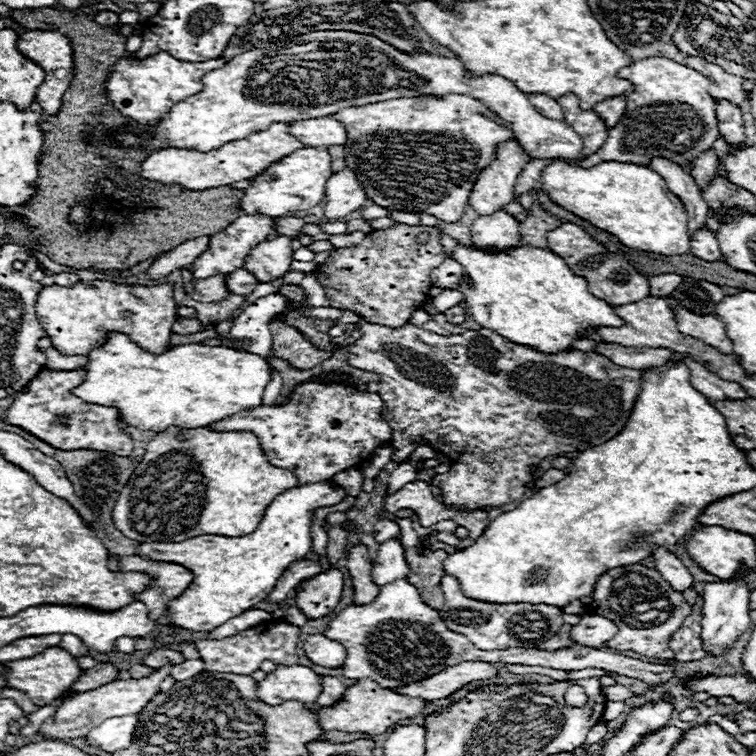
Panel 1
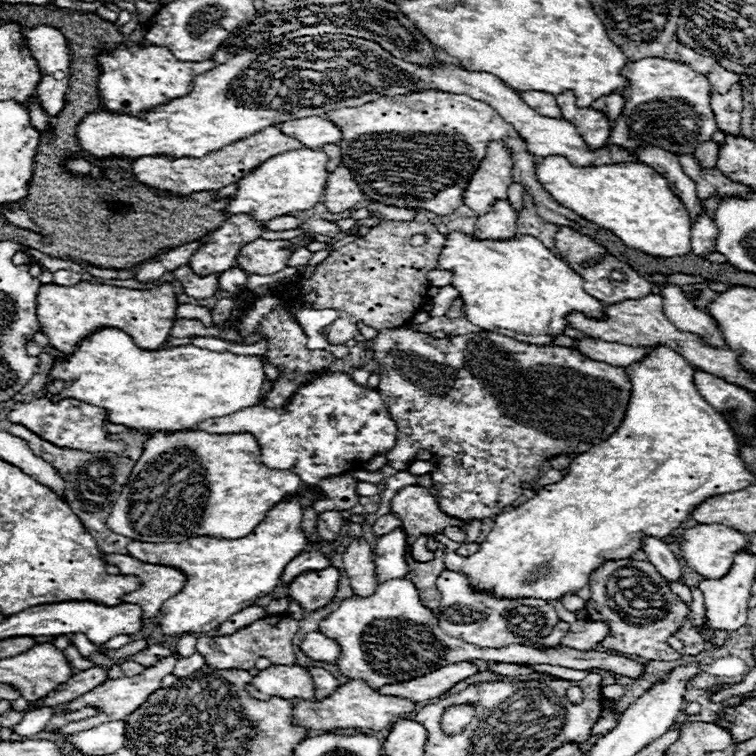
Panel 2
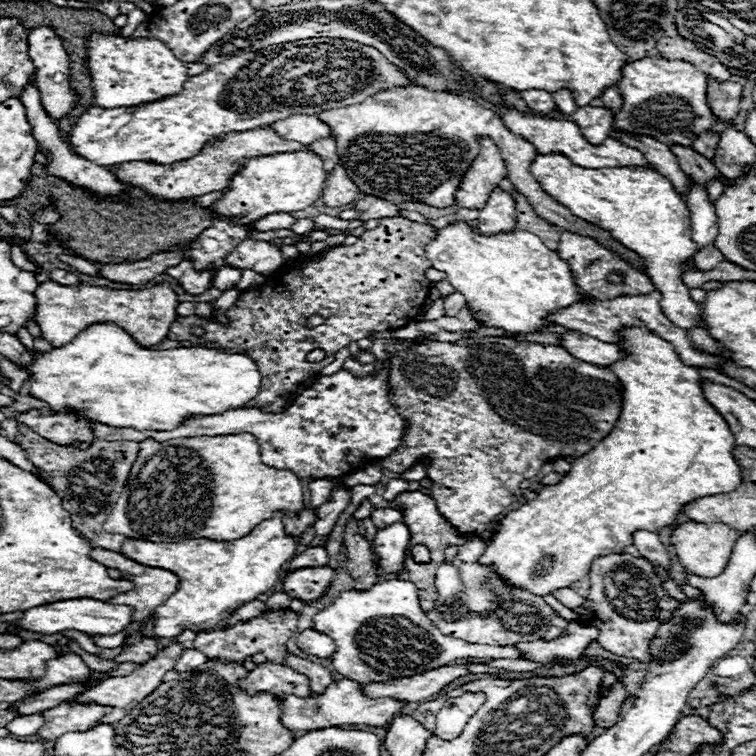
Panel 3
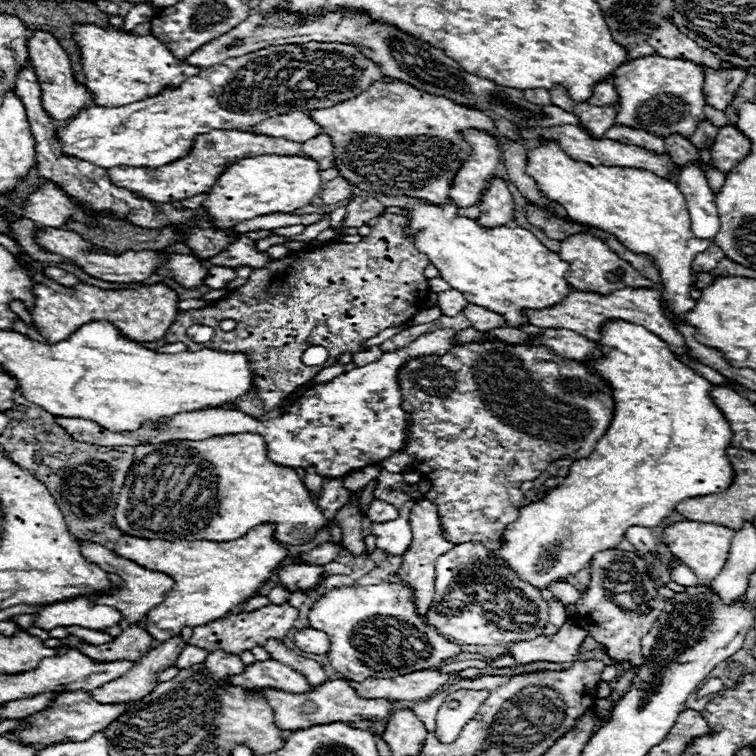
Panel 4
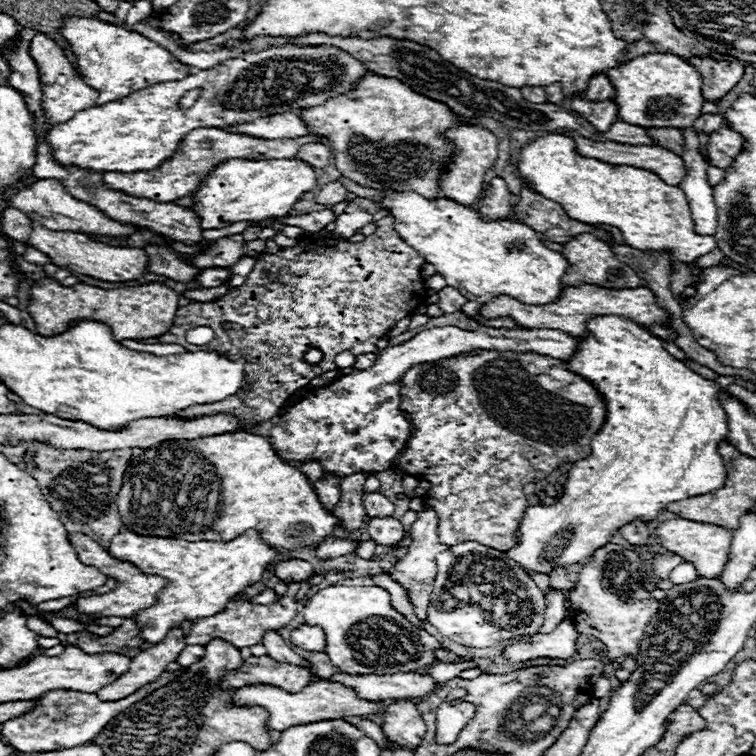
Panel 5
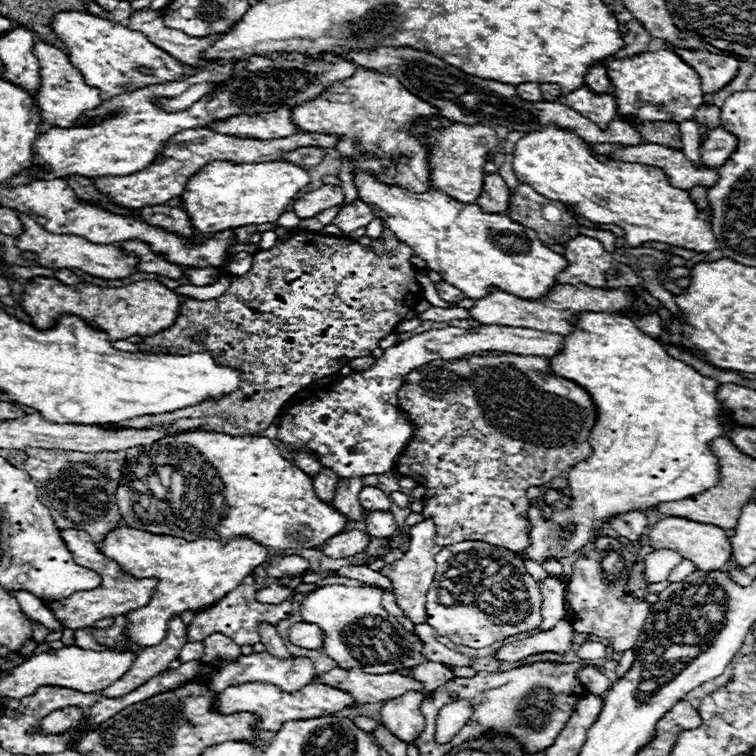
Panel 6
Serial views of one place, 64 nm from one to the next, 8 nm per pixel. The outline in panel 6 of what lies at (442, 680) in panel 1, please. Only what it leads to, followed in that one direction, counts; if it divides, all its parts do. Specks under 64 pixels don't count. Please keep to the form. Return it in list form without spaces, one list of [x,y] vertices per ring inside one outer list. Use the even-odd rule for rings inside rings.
[[[332,668],[314,678],[316,684],[328,684],[332,688],[348,692],[356,704],[374,704],[380,700],[390,700],[402,696],[408,690],[422,690],[422,684],[410,676],[402,674],[364,674],[358,668]]]

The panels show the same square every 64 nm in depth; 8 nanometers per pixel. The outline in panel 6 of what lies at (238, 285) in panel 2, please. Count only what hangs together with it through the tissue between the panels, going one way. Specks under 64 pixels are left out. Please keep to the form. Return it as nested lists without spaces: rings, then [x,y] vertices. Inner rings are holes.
[[[186,268],[184,276],[194,286],[206,286],[206,284],[214,282],[214,278],[218,278],[220,272],[218,272],[218,268]]]

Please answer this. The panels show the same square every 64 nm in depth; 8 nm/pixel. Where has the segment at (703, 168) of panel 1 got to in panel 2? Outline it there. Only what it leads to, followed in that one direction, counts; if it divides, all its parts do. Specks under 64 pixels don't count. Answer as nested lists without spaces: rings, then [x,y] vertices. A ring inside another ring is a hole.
[[[708,140],[694,150],[694,156],[698,156],[700,164],[706,164],[708,168],[714,168],[716,166],[716,156],[718,156],[718,144],[714,140]]]

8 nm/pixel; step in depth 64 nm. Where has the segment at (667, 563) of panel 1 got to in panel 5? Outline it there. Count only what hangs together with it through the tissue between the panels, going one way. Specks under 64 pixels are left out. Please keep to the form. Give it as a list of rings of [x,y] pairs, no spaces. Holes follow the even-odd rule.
[[[632,520],[620,528],[620,534],[630,542],[630,544],[648,544],[650,542],[650,532],[646,522],[642,520]]]

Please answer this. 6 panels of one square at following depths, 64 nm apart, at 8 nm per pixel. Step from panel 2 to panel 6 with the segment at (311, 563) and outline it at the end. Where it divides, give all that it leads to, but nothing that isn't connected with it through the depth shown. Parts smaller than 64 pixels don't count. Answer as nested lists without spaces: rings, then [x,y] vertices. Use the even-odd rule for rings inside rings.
[[[350,530],[350,532],[344,532],[340,536],[330,538],[322,546],[322,552],[326,556],[330,556],[330,558],[346,558],[346,556],[354,556],[354,554],[366,552],[368,544],[370,544],[370,536],[366,532]]]

